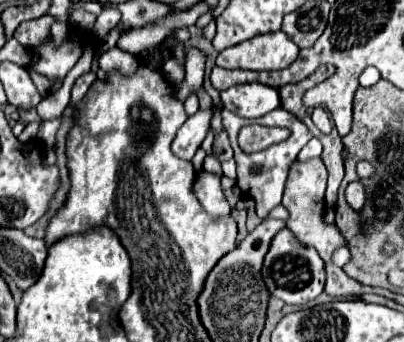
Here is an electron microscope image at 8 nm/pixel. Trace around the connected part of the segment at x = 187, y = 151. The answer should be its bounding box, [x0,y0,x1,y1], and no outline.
[172,105,222,161]

